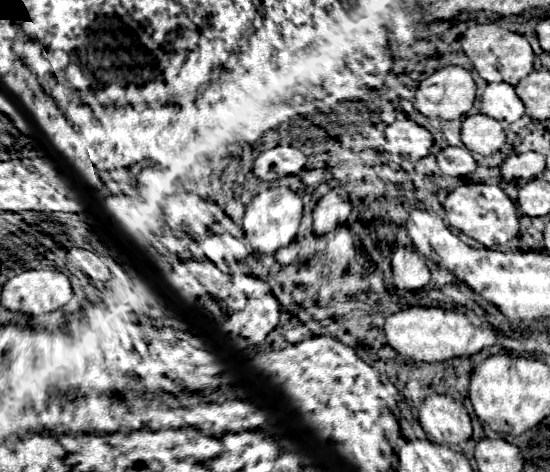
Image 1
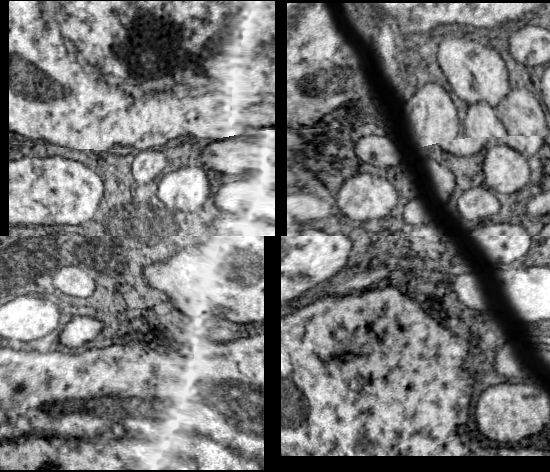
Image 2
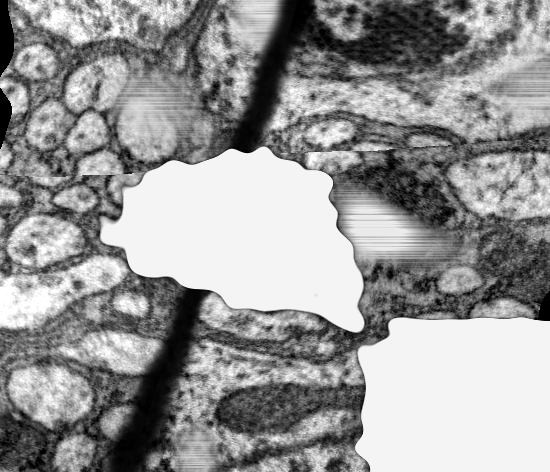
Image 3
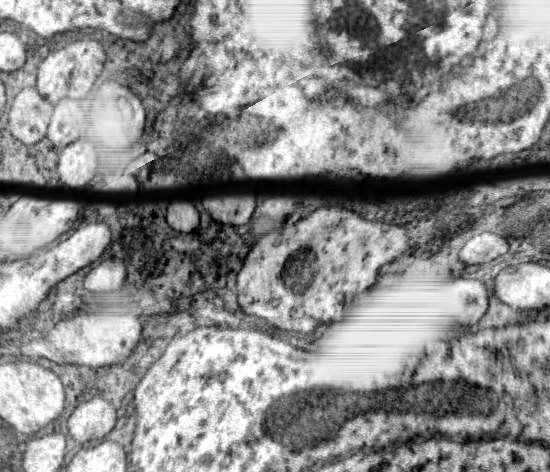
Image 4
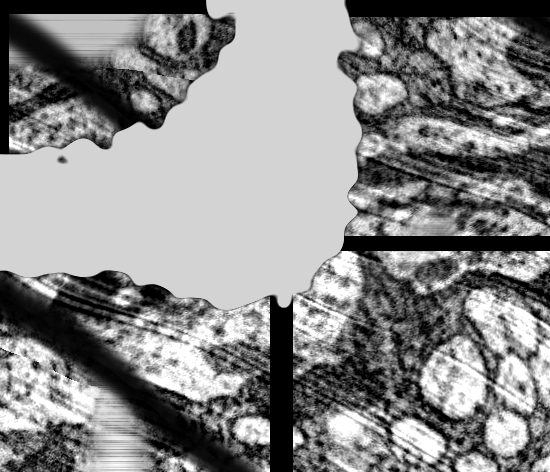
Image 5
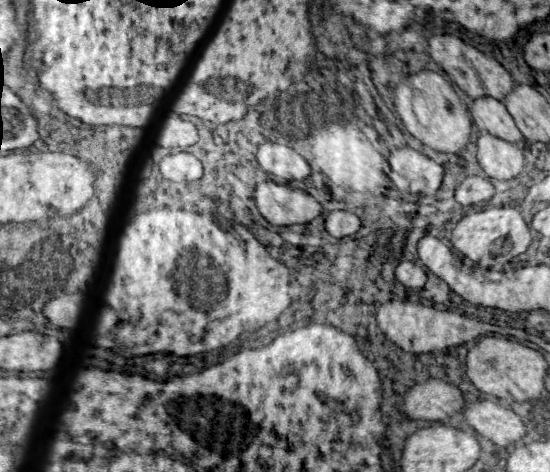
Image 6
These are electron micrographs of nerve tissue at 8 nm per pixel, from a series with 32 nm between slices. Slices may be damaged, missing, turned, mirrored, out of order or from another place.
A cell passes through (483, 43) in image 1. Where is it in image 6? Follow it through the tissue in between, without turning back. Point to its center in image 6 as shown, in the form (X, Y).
(474, 72)

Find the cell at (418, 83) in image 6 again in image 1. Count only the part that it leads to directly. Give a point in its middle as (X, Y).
(445, 96)

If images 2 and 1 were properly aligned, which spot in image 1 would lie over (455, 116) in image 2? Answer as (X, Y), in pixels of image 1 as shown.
(472, 92)

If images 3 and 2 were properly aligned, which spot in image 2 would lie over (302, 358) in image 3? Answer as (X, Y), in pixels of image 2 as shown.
(217, 346)

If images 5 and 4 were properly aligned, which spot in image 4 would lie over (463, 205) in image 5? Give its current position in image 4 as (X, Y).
(401, 447)

